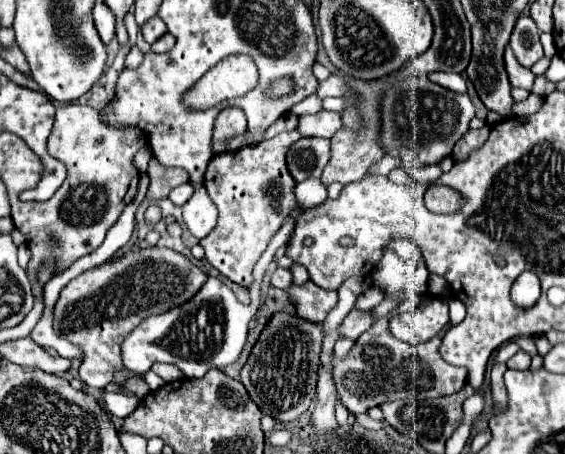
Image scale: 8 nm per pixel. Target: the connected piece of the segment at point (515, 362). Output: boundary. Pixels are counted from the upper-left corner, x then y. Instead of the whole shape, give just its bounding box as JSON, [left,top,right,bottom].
[506,350,530,370]

